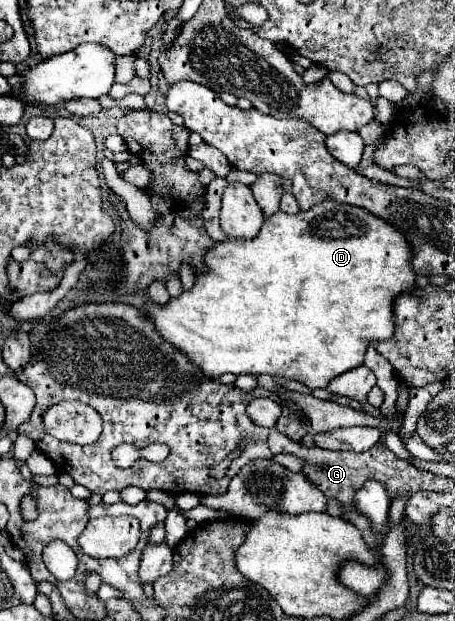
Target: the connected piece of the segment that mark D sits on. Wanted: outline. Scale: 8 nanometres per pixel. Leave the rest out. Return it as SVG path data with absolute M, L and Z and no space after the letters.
M324 200L316 206L312 206L308 212L298 212L298 214L284 214L276 212L274 216L266 218L262 224L262 230L256 238L252 240L226 240L226 242L216 242L212 248L204 252L204 268L206 272L194 276L194 286L190 290L182 290L180 296L170 298L166 304L156 304L154 300L148 300L144 304L144 314L152 324L156 326L158 334L176 346L180 352L192 360L204 376L210 378L220 378L222 374L230 372L234 376L238 374L270 374L270 376L282 376L288 380L302 382L310 390L314 388L326 388L332 378L338 374L344 374L346 370L352 370L356 366L362 366L366 346L372 340L386 340L394 334L394 318L392 318L392 302L400 292L406 292L414 286L416 274L410 268L410 248L404 236L398 230L392 230L390 224L384 220L372 216L370 212L350 206L350 204L338 204L334 200Z

